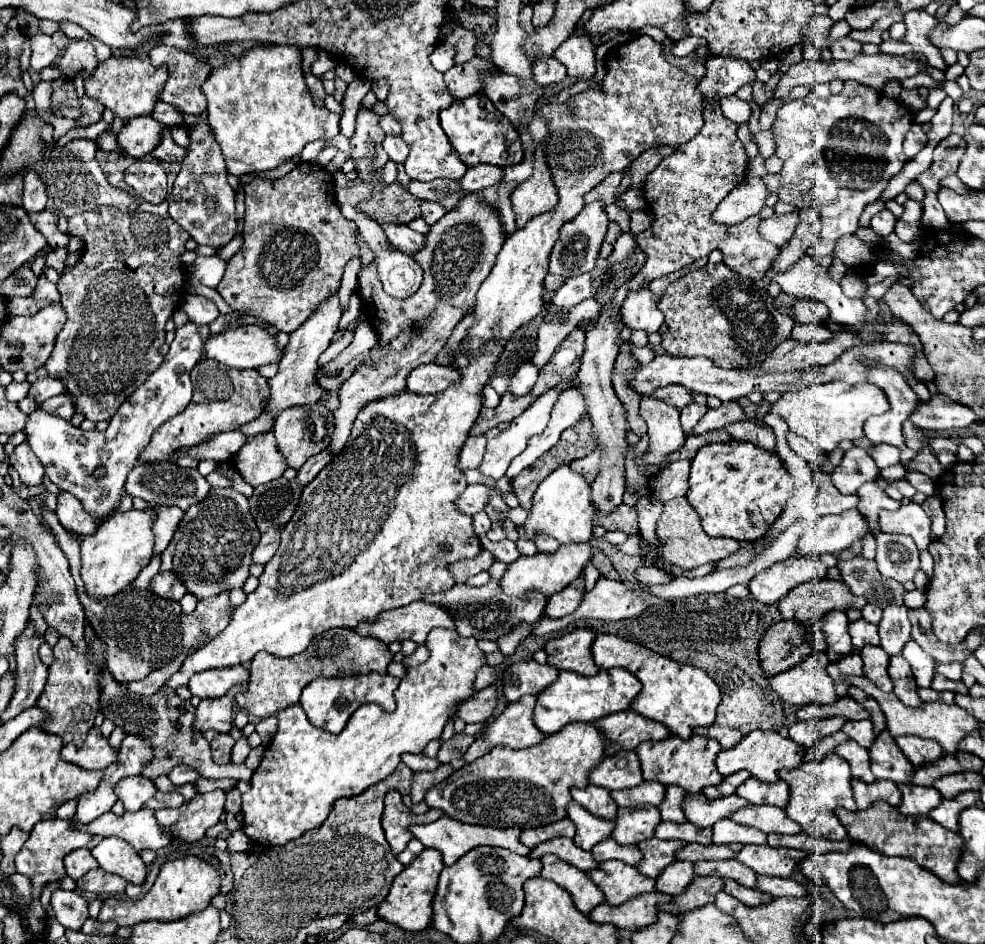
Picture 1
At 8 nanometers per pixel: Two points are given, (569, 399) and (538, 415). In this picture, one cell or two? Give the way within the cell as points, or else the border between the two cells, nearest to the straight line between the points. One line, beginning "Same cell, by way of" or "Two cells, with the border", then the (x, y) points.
Two cells, with the border (523, 452), (528, 440), (532, 436), (541, 434), (548, 425), (549, 415), (560, 394), (564, 390), (568, 390), (568, 388), (579, 387)

